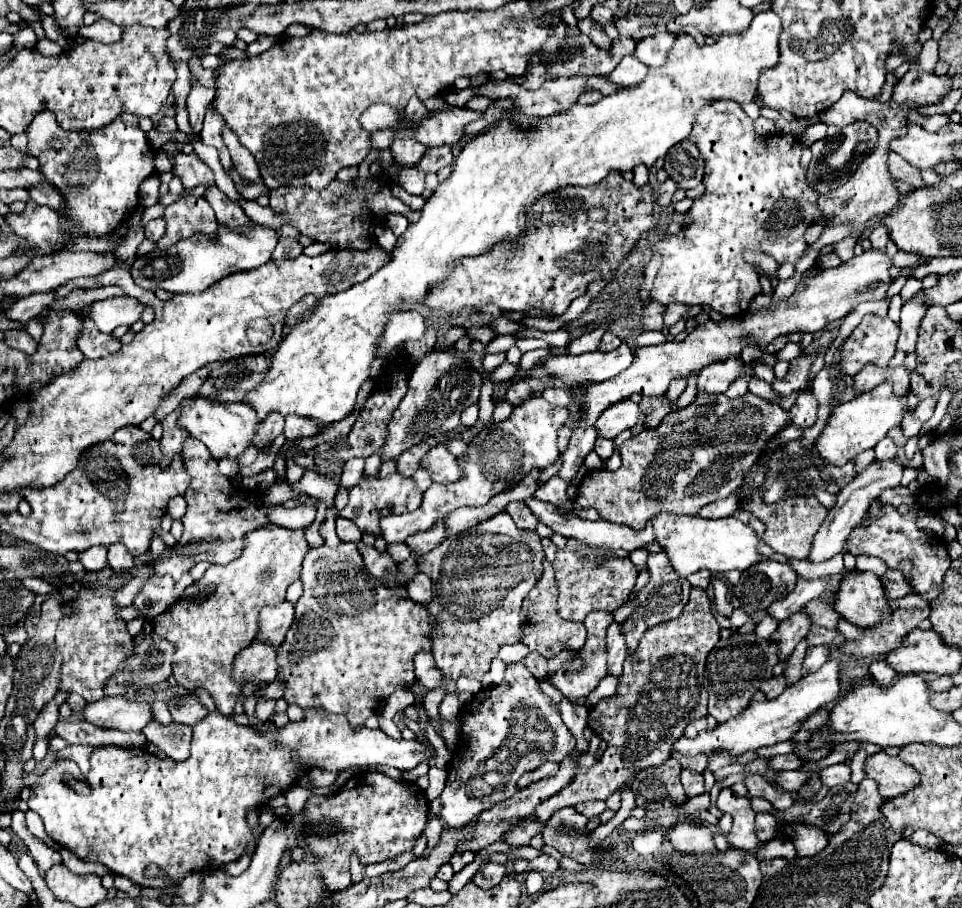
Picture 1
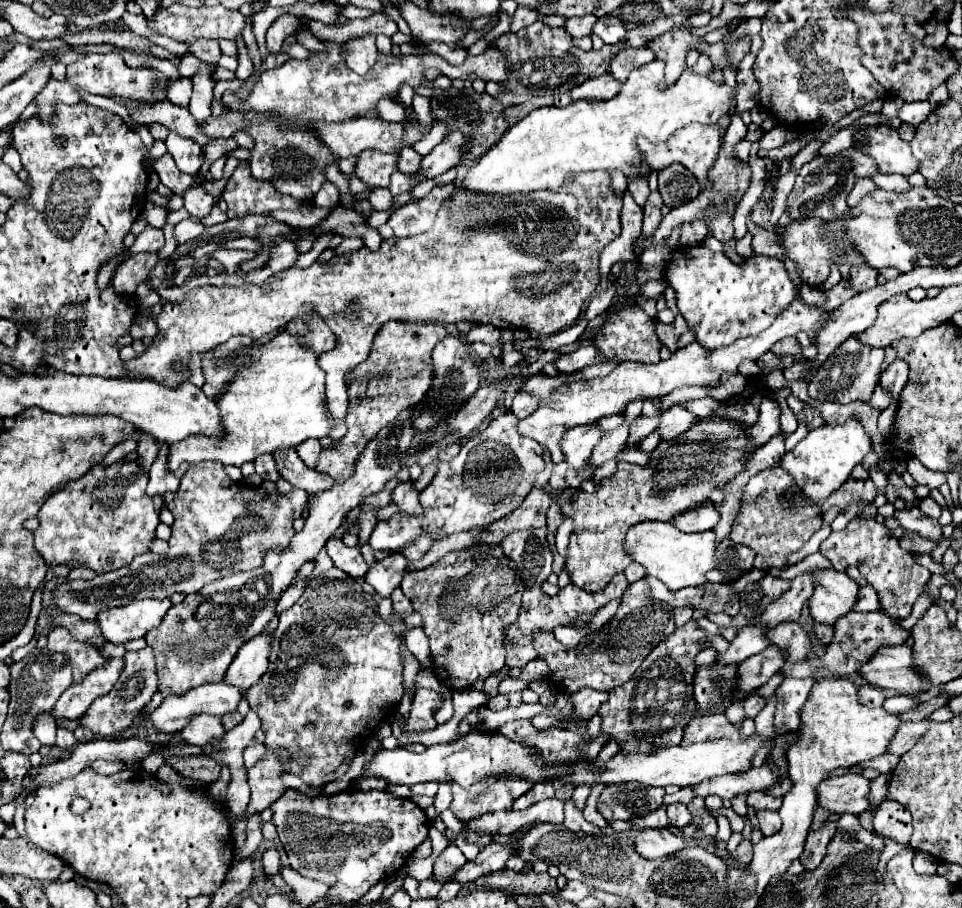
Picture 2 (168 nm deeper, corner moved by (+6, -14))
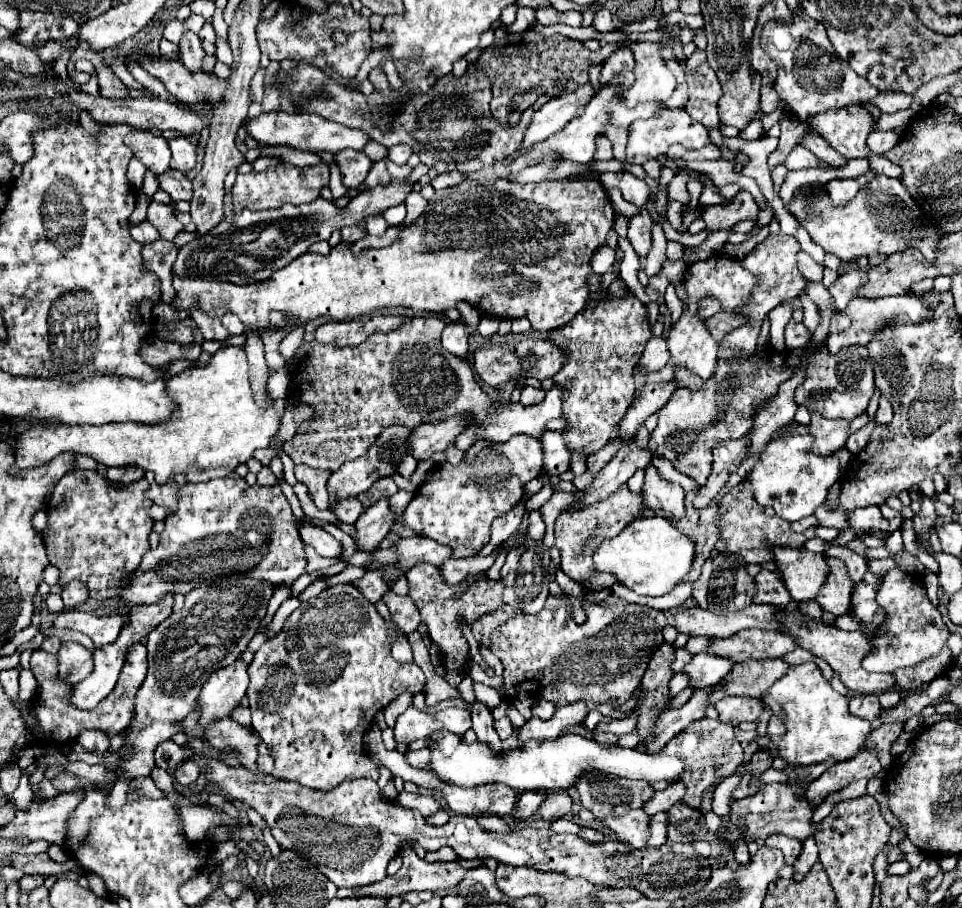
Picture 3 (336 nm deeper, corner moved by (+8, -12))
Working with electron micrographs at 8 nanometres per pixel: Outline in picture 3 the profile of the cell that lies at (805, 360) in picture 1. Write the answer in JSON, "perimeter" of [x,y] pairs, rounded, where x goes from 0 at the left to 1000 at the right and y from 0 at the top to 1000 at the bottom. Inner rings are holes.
{"perimeter":[[[777,479],[766,483],[766,486],[754,486],[754,488],[747,488],[745,492],[741,492],[741,519],[735,528],[735,532],[727,539],[727,545],[722,547],[720,556],[722,561],[729,561],[733,556],[739,554],[741,547],[747,545],[747,541],[754,536],[754,532],[758,530],[758,523],[772,510],[772,499],[774,499],[774,492],[777,492]]]}

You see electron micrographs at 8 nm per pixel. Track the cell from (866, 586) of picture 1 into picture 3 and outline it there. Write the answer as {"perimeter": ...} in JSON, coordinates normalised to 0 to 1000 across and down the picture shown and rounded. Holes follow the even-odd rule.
{"perimeter":[[[810,605],[804,616],[826,662],[847,662],[862,635],[860,613],[839,605]]]}

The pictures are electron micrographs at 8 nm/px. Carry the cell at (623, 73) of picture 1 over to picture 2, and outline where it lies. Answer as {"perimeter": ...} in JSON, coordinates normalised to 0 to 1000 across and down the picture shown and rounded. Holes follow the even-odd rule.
{"perimeter":[[[633,80],[619,85],[619,87],[610,87],[604,94],[596,96],[591,100],[594,109],[635,109],[637,105],[641,105],[646,98],[646,91],[639,89]]]}

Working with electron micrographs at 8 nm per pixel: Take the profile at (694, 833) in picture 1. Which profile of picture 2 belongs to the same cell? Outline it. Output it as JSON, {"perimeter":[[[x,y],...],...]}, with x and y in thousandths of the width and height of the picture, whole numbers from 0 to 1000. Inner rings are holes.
{"perimeter":[[[666,913],[660,922],[660,935],[670,946],[700,942],[710,933],[714,933],[712,924],[706,917],[698,917],[695,913]]]}

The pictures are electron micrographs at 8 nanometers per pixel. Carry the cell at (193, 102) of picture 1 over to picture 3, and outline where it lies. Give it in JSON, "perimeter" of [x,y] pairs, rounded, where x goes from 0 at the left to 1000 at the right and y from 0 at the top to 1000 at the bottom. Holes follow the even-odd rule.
{"perimeter":[[[184,151],[176,155],[180,175],[178,175],[178,186],[184,188],[199,188],[203,186],[203,175],[205,175],[205,162],[194,153],[194,151]]]}

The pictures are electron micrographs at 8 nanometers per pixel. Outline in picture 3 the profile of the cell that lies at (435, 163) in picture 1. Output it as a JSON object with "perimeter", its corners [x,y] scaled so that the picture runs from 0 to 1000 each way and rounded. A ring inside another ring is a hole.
{"perimeter":[[[411,160],[411,162],[406,162],[404,164],[404,175],[409,177],[409,180],[413,180],[413,182],[421,182],[423,180],[423,175],[427,173],[427,162],[425,160]]]}

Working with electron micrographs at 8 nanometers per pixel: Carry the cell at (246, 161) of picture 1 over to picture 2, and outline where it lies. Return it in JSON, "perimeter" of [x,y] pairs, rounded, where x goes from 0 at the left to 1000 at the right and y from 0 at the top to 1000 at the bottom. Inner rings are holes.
{"perimeter":[[[159,111],[159,113],[140,113],[134,118],[136,131],[140,131],[147,138],[167,135],[178,144],[184,144],[184,149],[192,149],[196,153],[203,153],[207,160],[215,160],[219,153],[209,146],[207,138],[203,138],[201,127],[196,127],[194,120],[184,118],[176,111]]]}

